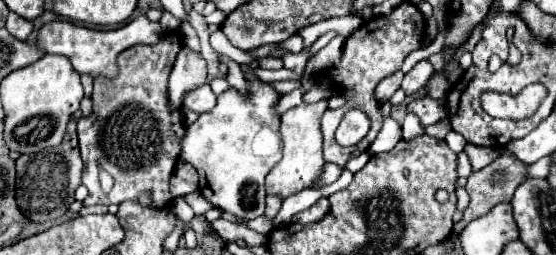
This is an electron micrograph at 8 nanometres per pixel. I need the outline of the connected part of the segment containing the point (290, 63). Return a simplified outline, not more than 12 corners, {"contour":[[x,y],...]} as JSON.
{"contour":[[337,33],[319,37],[301,53],[285,51],[281,55],[285,69],[303,73],[307,61],[325,47]]}

